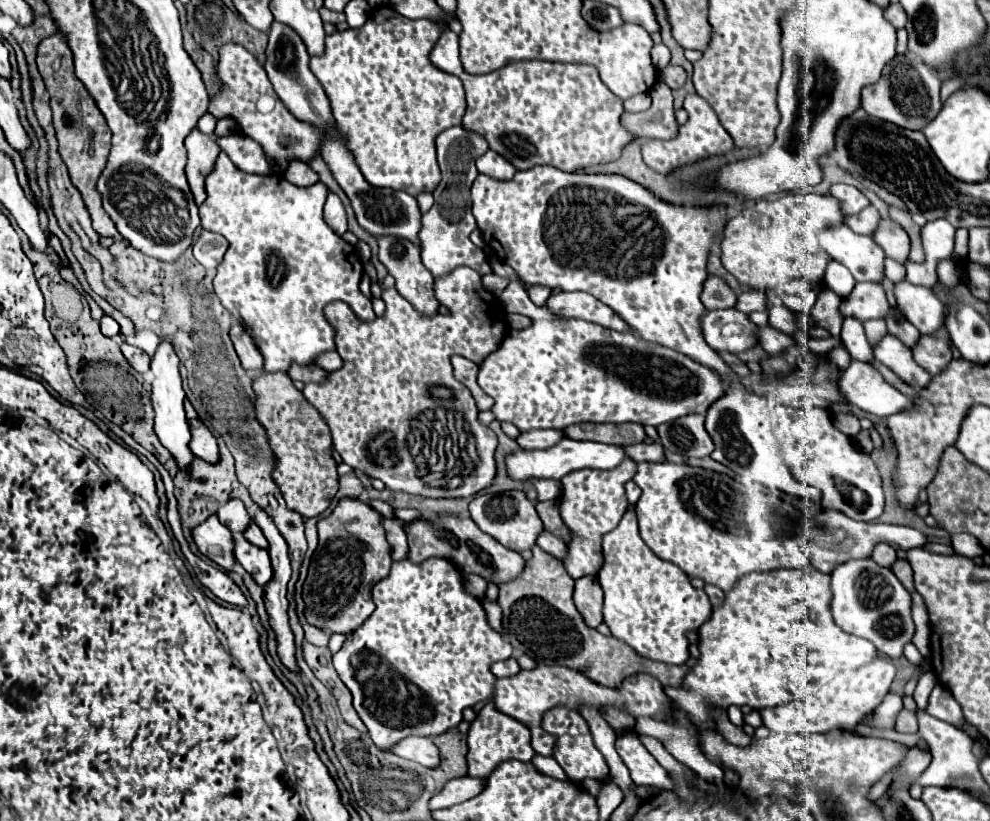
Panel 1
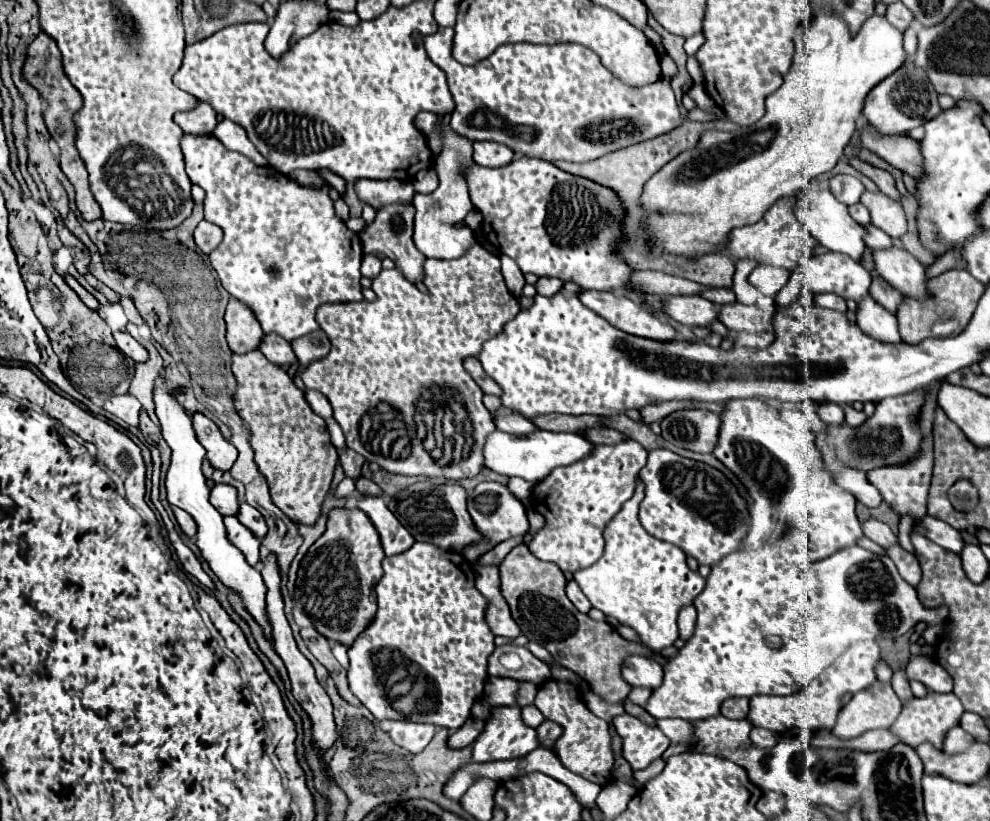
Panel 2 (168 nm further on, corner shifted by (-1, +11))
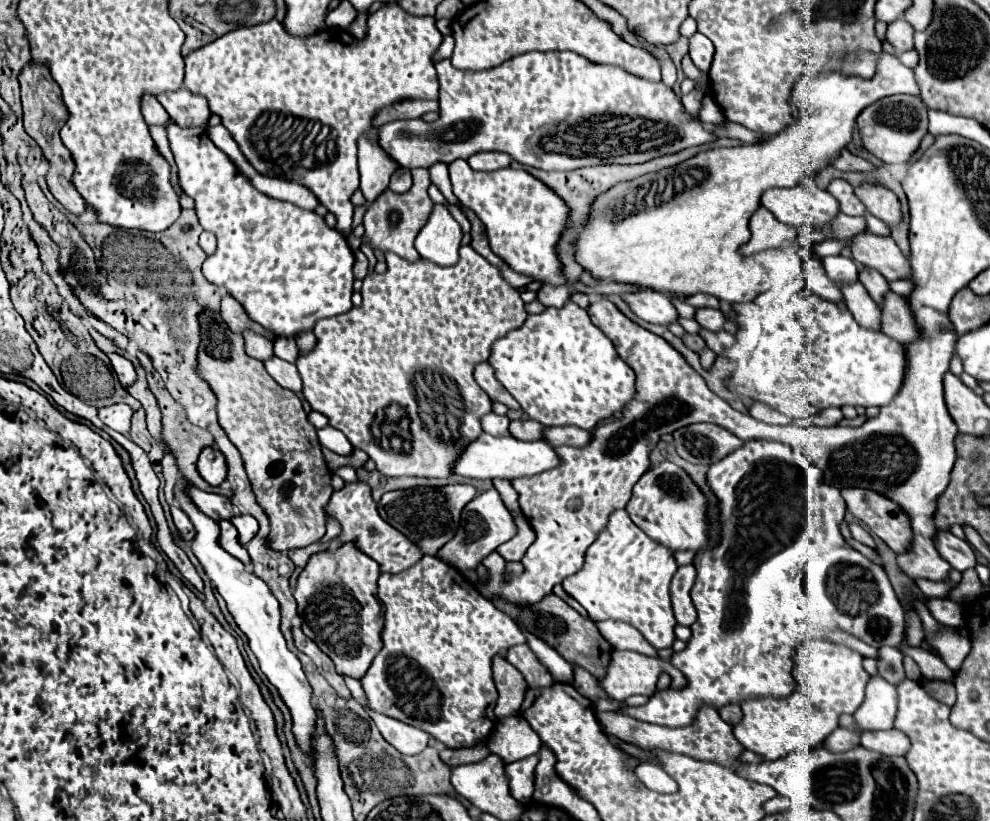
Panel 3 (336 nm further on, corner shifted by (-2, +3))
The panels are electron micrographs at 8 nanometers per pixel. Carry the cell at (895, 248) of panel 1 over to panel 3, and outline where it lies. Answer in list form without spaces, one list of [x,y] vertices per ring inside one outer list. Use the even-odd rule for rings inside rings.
[[[862,184],[856,188],[856,196],[866,206],[866,212],[880,218],[888,228],[902,222],[900,200],[888,188],[876,184]]]

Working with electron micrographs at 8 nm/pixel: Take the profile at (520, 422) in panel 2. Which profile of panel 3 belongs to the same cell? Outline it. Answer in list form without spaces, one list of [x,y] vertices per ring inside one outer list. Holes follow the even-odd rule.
[[[490,412],[490,414],[486,414],[486,416],[482,418],[482,428],[484,428],[484,432],[488,432],[488,434],[492,434],[492,436],[510,436],[508,426],[510,426],[508,416],[498,416],[498,414]]]

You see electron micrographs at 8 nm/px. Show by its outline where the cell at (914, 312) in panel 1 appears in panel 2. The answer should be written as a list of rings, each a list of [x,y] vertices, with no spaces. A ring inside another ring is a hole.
[[[891,246],[885,250],[873,250],[875,270],[901,294],[911,298],[927,296],[925,268],[907,250]]]

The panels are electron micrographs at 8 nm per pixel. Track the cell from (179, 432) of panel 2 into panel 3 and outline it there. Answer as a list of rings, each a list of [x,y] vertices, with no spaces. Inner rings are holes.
[[[180,476],[176,480],[176,486],[174,486],[174,500],[178,502],[180,510],[186,512],[186,516],[190,518],[190,522],[196,528],[196,536],[194,536],[194,540],[190,544],[192,552],[200,560],[204,572],[208,574],[208,578],[214,584],[214,588],[218,590],[218,594],[226,600],[228,612],[234,616],[236,624],[248,636],[250,648],[252,648],[252,652],[256,654],[256,658],[260,662],[260,670],[278,688],[282,700],[290,708],[292,720],[294,720],[296,740],[298,740],[300,748],[310,756],[312,754],[310,740],[312,740],[314,718],[316,718],[316,710],[312,706],[312,688],[310,688],[310,684],[306,680],[306,674],[304,674],[304,670],[300,666],[300,660],[288,650],[286,640],[284,640],[284,636],[280,632],[280,606],[278,606],[278,600],[272,596],[268,586],[254,572],[250,572],[238,558],[228,554],[218,544],[218,536],[220,536],[218,522],[200,512],[200,508],[190,500],[190,496],[186,492],[188,486],[190,486],[190,482],[184,476]]]

